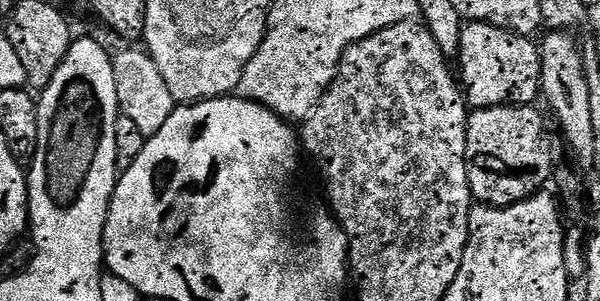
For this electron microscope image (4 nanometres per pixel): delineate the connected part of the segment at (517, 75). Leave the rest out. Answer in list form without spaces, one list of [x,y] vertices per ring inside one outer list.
[[[467,22],[460,37],[460,83],[464,88],[464,98],[471,108],[504,107],[507,105],[530,105],[540,95],[542,78],[542,53],[537,42],[525,35],[516,35],[504,27],[493,27],[491,23]]]

